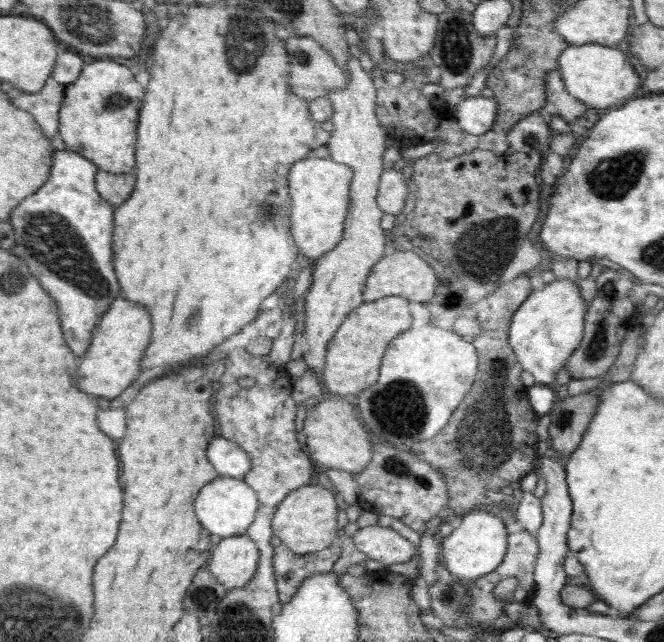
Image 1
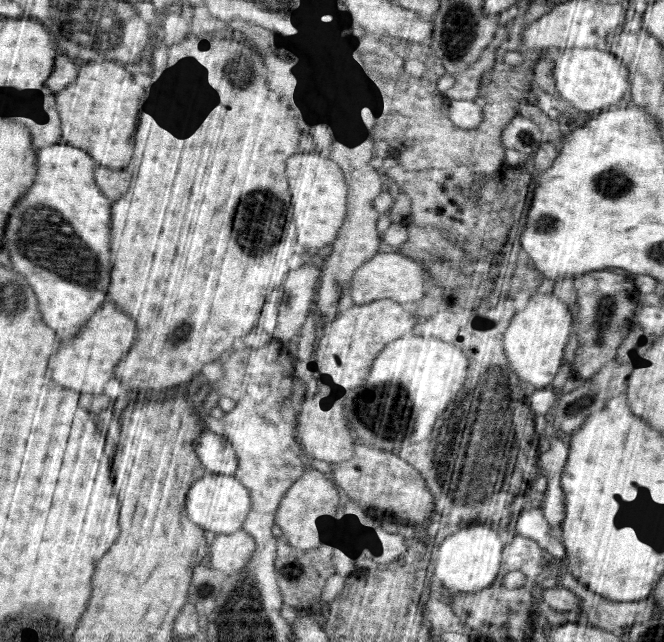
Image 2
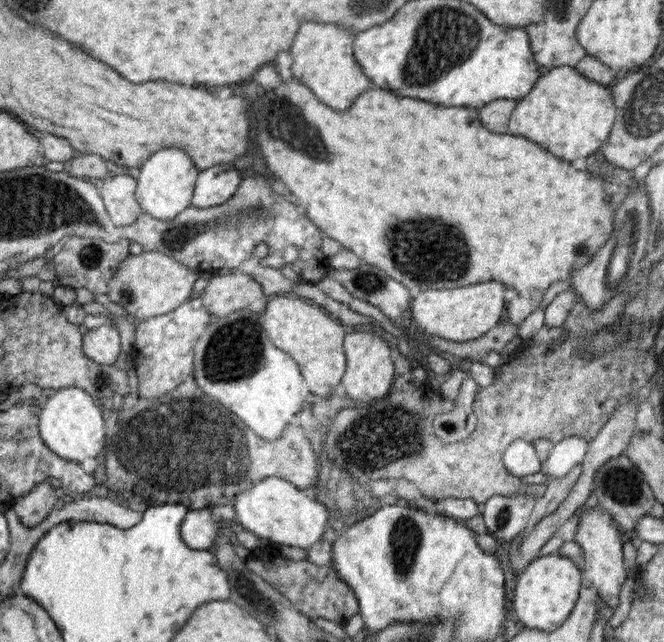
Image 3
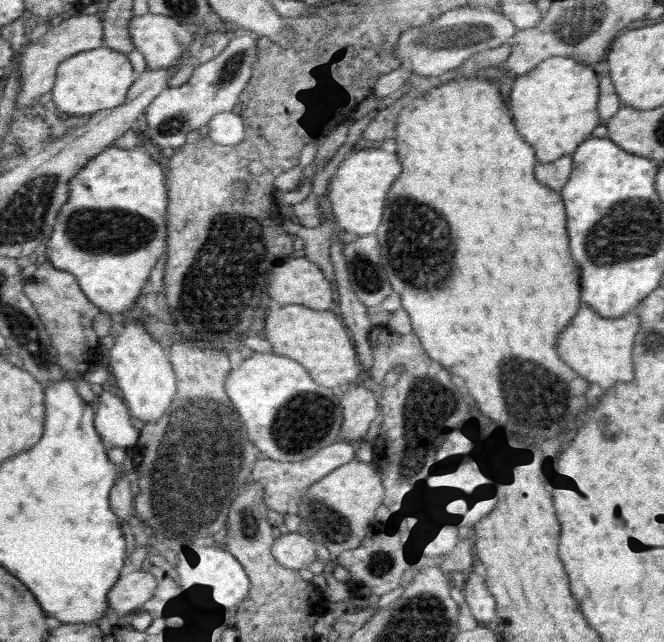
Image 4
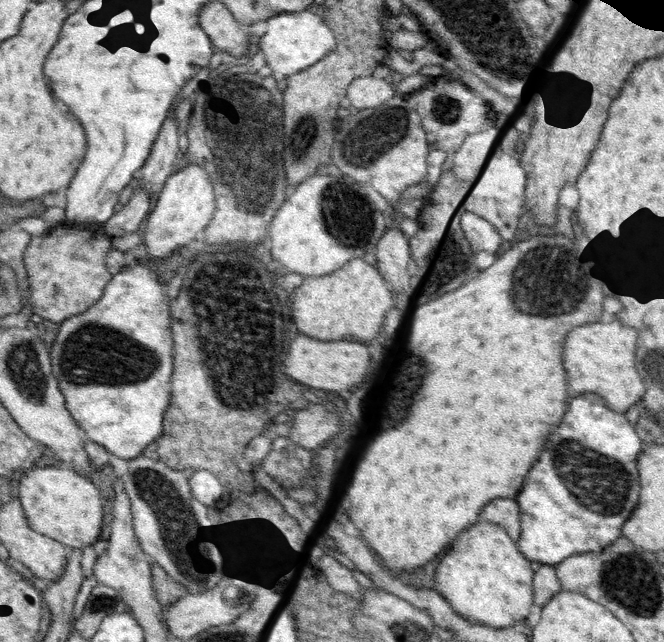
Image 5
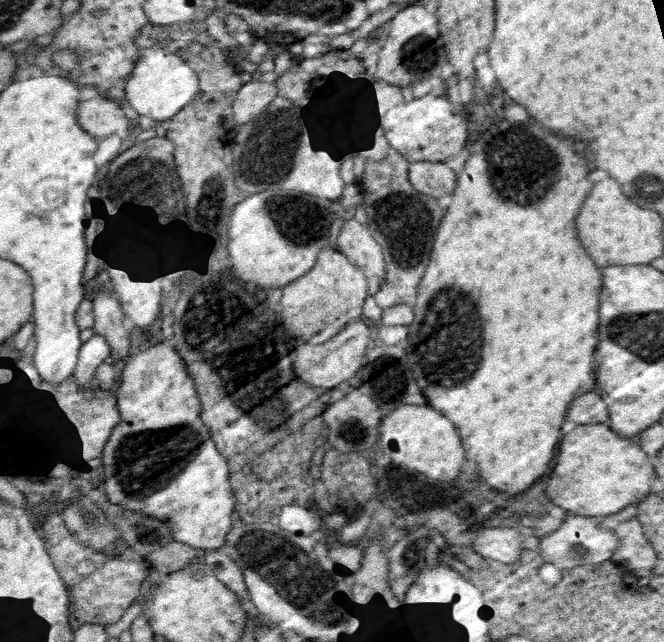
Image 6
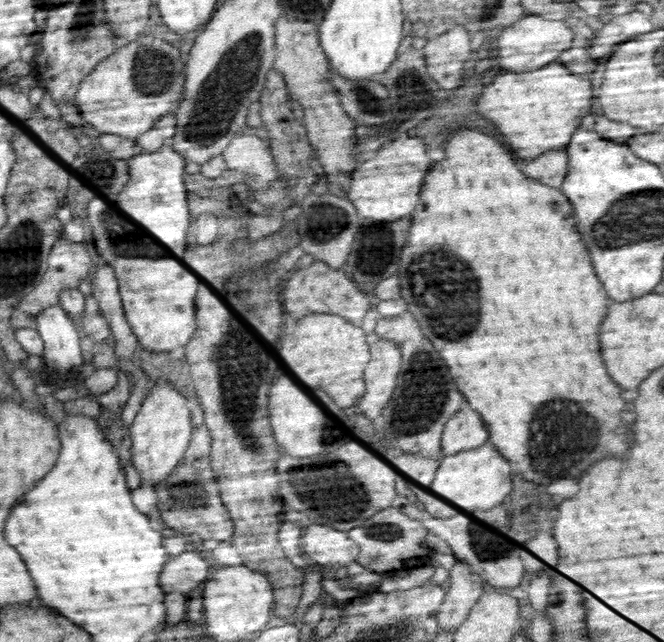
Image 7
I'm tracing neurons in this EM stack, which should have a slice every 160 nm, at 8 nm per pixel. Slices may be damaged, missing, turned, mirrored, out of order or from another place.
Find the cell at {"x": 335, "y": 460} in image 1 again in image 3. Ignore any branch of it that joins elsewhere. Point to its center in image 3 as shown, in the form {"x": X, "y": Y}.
{"x": 235, "y": 292}

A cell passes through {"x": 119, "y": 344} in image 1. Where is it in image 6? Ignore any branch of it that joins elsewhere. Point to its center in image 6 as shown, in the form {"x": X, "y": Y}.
{"x": 613, "y": 231}

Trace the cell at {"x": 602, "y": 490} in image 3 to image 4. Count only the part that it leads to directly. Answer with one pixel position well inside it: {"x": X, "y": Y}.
{"x": 184, "y": 2}

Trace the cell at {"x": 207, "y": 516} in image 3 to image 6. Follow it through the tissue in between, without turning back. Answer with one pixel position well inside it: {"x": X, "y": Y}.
{"x": 92, "y": 354}

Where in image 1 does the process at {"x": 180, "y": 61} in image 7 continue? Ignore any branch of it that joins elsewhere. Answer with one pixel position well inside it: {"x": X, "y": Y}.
{"x": 600, "y": 76}

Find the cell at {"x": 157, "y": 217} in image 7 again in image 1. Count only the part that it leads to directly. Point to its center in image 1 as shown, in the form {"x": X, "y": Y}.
{"x": 644, "y": 190}

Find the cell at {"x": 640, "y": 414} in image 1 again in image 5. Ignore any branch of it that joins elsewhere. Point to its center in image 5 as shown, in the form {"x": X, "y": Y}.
{"x": 117, "y": 63}

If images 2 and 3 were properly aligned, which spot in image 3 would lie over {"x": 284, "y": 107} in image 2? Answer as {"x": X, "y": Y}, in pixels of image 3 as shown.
{"x": 550, "y": 294}

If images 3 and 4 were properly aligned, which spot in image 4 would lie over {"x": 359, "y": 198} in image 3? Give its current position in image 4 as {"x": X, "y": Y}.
{"x": 456, "y": 306}

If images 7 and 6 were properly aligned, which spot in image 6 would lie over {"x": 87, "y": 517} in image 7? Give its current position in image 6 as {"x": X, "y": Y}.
{"x": 39, "y": 194}

